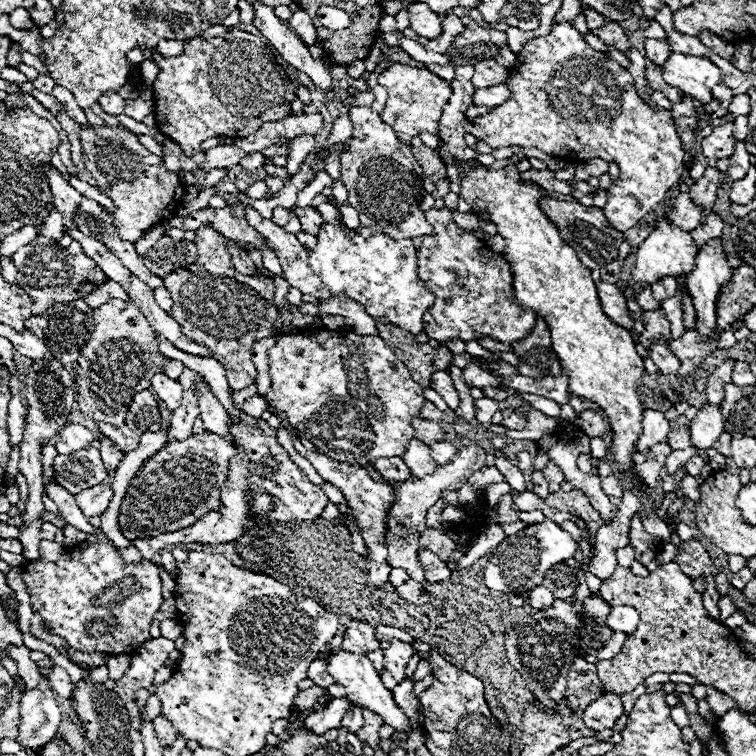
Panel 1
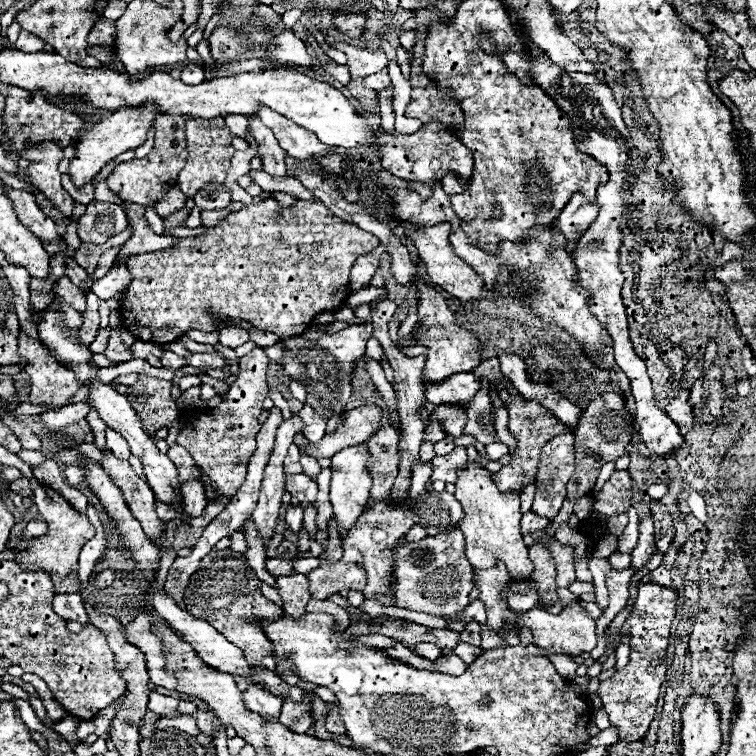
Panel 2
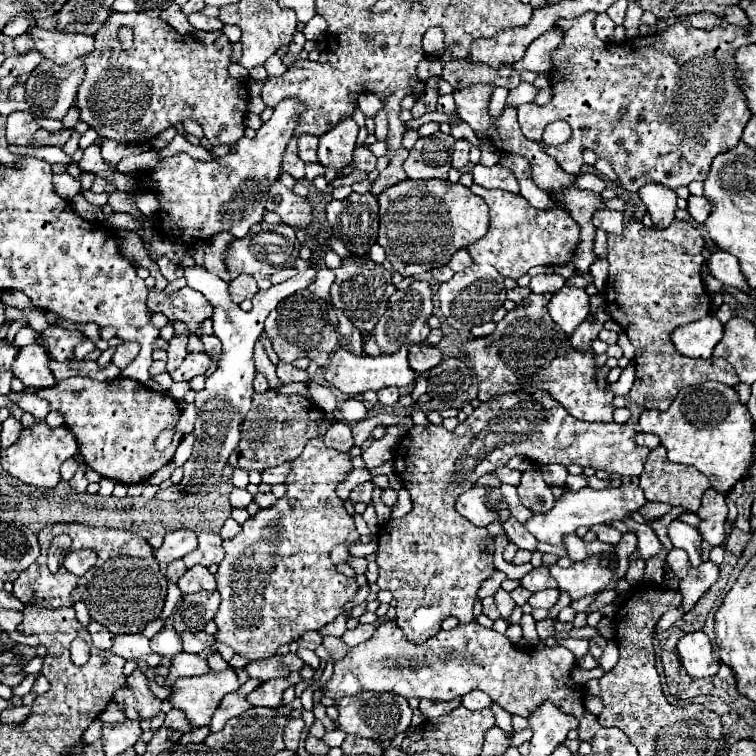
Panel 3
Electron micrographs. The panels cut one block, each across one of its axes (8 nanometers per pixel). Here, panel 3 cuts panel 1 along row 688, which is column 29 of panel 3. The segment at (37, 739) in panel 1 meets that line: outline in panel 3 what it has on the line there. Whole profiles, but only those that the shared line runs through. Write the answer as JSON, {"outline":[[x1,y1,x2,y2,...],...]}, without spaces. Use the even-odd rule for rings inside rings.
{"outline":[[26,32,22,36,16,36,14,38,14,48,18,54,24,54,24,52,30,52,34,48,34,42,32,42,32,36]]}

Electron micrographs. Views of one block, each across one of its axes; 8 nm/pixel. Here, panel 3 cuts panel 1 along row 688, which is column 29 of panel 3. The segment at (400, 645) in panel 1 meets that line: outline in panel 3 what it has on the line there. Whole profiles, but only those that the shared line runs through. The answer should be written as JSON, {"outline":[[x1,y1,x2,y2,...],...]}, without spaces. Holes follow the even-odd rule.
{"outline":[[66,378,52,390,24,390,22,394,38,394,50,402,52,410,64,414,66,426,74,432,78,442,78,454,84,464,104,478,122,484,138,484,148,480,156,470,170,464,174,452,182,440,180,432,174,432,174,440,168,450,158,452,154,442,166,428,174,428,180,420,182,408,178,402,162,392,142,388,140,382,130,378,116,378,112,382,98,382,92,378]]}

